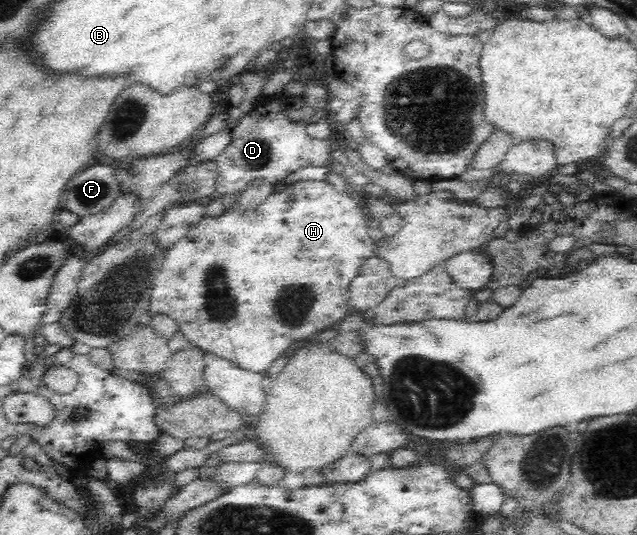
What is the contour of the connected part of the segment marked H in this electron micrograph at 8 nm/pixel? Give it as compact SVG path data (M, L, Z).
M326 180L326 181L297 181L297 183L292 183L292 184L291 184L291 185L288 185L288 186L286 186L286 185L283 185L283 186L280 186L280 187L277 187L277 188L276 188L276 190L275 190L275 191L274 191L274 192L273 192L273 193L272 193L272 194L271 194L271 195L270 195L270 196L269 196L269 197L268 197L268 198L267 198L267 199L266 199L266 200L265 200L265 201L264 201L264 202L263 202L263 203L261 203L261 204L260 204L260 205L257 205L257 207L255 207L255 209L240 209L240 208L239 208L239 205L237 205L237 200L236 200L236 205L235 205L235 206L234 206L234 207L231 207L231 209L226 209L226 210L225 210L225 211L223 211L223 213L221 213L221 215L219 215L219 217L206 217L206 218L203 218L203 219L201 219L201 221L199 221L199 223L196 223L196 224L195 224L195 225L194 225L194 226L191 226L191 227L190 227L190 229L189 229L189 230L188 230L188 232L187 232L187 235L186 235L186 236L185 236L185 237L182 237L182 238L181 238L181 239L178 239L178 240L177 240L177 241L176 241L176 242L175 242L175 243L174 243L174 244L173 244L173 245L172 245L172 247L171 247L171 248L169 248L169 251L167 251L167 257L165 257L165 261L163 261L163 267L162 267L162 270L161 270L161 271L159 271L159 273L157 273L157 277L155 277L155 279L154 279L154 285L153 285L153 291L151 291L151 303L150 303L150 307L149 307L149 311L147 311L147 314L146 314L146 316L145 316L145 318L144 318L144 319L143 319L143 322L148 322L148 321L149 321L149 319L150 319L150 315L151 315L151 314L154 314L154 313L163 313L163 314L165 314L165 315L168 315L168 316L169 316L169 317L172 317L172 318L173 318L173 319L175 319L175 321L176 321L176 322L177 322L177 325L178 325L178 326L179 326L179 330L180 330L180 331L181 331L181 332L183 332L183 334L184 334L184 335L185 335L185 338L186 338L186 339L187 339L187 340L189 340L189 341L190 341L190 344L191 344L191 345L195 345L195 346L197 346L197 347L198 347L198 348L201 348L201 349L202 349L202 350L205 350L205 351L206 351L206 352L208 352L208 353L210 353L210 354L211 354L211 355L212 355L212 356L215 356L215 357L219 357L219 359L224 359L224 360L227 360L227 361L232 361L232 362L233 362L233 363L234 363L234 364L235 364L235 365L238 365L238 366L239 366L239 367L240 367L240 368L243 368L243 369L248 369L248 370L249 370L249 371L252 371L252 372L255 372L255 373L264 373L264 374L265 374L265 371L266 371L266 370L267 370L267 369L268 369L268 368L269 368L269 367L270 367L270 365L271 365L271 363L273 363L273 361L275 361L275 359L277 359L277 358L278 358L278 357L281 357L281 356L282 356L282 355L284 355L284 353L285 353L285 350L286 350L286 349L289 349L289 347L291 347L291 345L293 345L293 343L295 343L295 342L296 342L296 341L299 341L299 340L302 340L302 339L304 339L304 338L305 338L305 339L311 339L311 337L313 337L313 335L314 335L314 334L316 334L316 333L318 333L318 332L321 332L321 331L322 331L322 330L327 330L327 329L329 329L329 328L332 328L332 327L333 327L333 326L335 326L335 325L338 325L338 324L339 324L339 323L340 323L340 322L341 322L341 321L342 321L342 320L343 320L343 319L346 319L346 317L347 317L347 315L349 315L349 313L351 313L351 312L350 312L350 307L349 307L349 305L348 305L348 297L349 297L349 295L348 295L348 291L349 291L349 289L347 289L347 287L349 287L349 285L350 285L350 283L351 283L351 280L352 280L352 279L353 279L353 278L354 278L354 277L355 277L355 276L356 276L356 275L357 275L357 274L358 274L358 269L359 269L359 266L360 266L360 265L361 265L361 264L362 264L362 263L363 263L363 262L364 262L364 261L365 261L365 260L366 260L366 259L369 259L369 257L371 257L371 256L372 256L372 255L375 255L375 241L374 241L374 240L373 240L373 239L372 239L372 238L371 238L371 237L370 237L370 236L369 236L369 226L367 226L367 223L368 223L368 222L369 222L369 219L370 219L370 217L369 217L369 216L368 216L368 214L367 214L367 212L366 212L366 210L365 210L365 207L364 207L364 205L363 205L363 203L362 203L362 202L360 202L360 201L359 201L359 200L358 200L358 199L356 199L356 198L353 198L353 197L352 197L352 196L353 196L353 194L352 194L352 191L350 191L350 190L346 190L346 191L344 191L344 192L337 192L337 191L335 191L335 189L333 189L333 187L331 187L331 184L329 184L329 183L328 183L328 180Z

